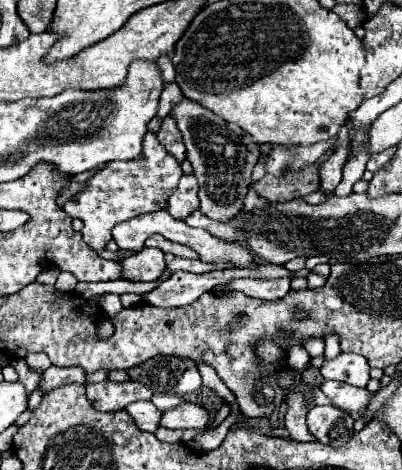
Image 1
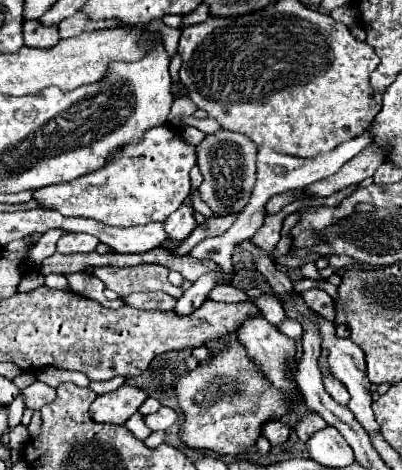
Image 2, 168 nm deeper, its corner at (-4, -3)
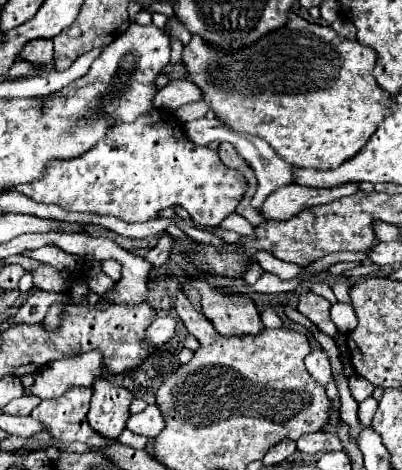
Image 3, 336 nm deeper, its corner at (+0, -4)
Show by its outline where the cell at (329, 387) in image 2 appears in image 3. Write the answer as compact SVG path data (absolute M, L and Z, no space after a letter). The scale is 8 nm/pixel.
M312 351L306 359L306 369L308 373L322 385L326 387L332 381L332 371L330 371L330 363L328 363L328 355L324 351Z

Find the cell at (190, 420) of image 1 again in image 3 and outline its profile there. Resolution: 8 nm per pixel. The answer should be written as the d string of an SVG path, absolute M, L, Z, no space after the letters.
M148 405L142 413L138 415L130 415L128 419L128 429L136 435L144 435L144 437L156 437L162 429L164 429L166 421L158 409L158 405Z

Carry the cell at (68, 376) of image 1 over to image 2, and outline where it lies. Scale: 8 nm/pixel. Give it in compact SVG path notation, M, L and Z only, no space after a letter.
M36 380L34 384L30 384L28 388L22 390L22 398L26 408L30 410L40 410L42 406L46 406L48 402L52 402L52 398L56 398L56 390L46 386L44 382Z

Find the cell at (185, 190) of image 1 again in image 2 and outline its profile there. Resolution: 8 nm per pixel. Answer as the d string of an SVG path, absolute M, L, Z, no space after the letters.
M184 204L164 222L164 230L166 230L170 242L186 240L192 234L194 228L196 228L194 208L192 206L184 206Z

